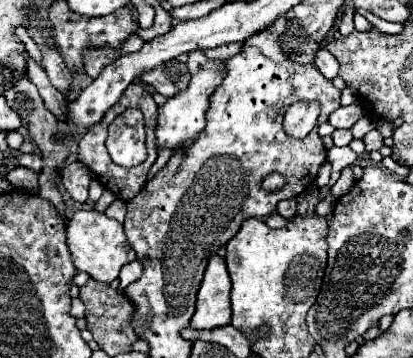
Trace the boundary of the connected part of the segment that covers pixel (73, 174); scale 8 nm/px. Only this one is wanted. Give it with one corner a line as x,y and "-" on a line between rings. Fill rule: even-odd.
76,161
68,163
62,169
62,185
70,193
70,197
78,203
86,203
88,199
88,185
90,185
90,173
82,169

